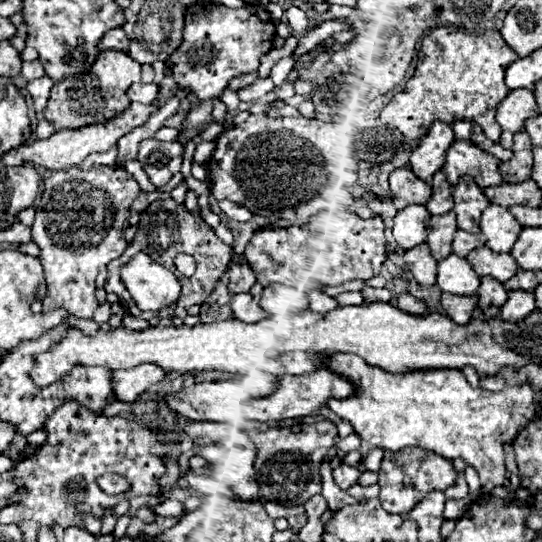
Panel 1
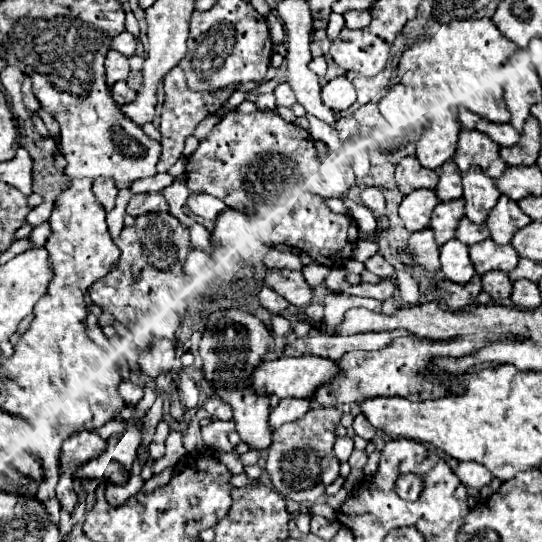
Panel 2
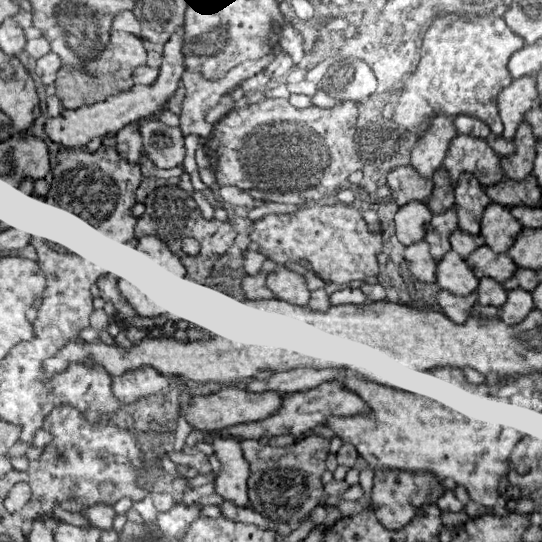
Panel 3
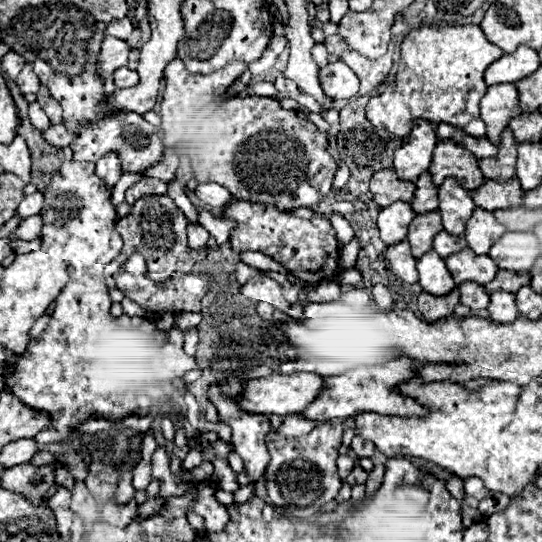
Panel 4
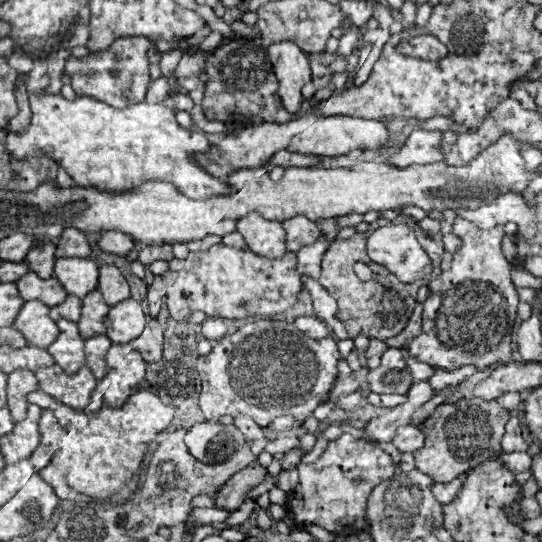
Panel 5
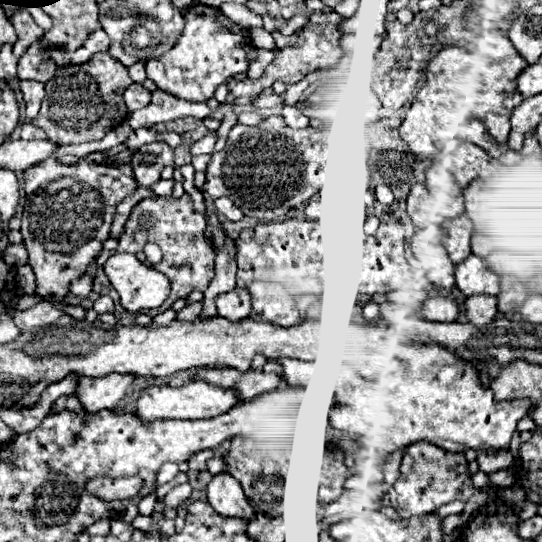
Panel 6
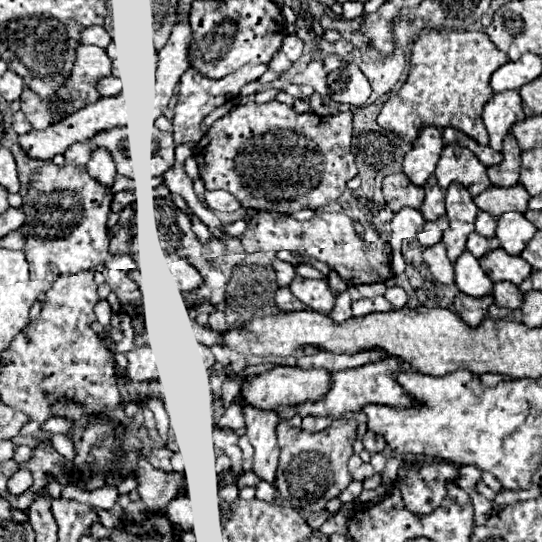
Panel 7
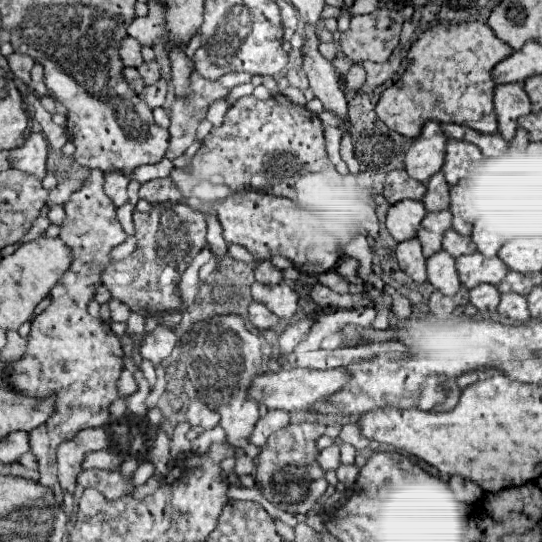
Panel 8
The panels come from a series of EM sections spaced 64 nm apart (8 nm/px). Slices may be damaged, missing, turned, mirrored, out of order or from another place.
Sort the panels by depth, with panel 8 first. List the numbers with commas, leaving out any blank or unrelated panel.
8, 2, 4, 7, 3, 1, 5, 6

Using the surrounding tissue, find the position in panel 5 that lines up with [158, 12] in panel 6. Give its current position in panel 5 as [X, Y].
[387, 523]

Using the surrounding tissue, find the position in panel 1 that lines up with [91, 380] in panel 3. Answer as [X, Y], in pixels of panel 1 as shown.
[94, 375]

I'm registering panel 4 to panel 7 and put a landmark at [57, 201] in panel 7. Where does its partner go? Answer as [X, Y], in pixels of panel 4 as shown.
[68, 196]

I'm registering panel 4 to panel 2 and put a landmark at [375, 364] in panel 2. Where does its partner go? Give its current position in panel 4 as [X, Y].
[375, 379]

